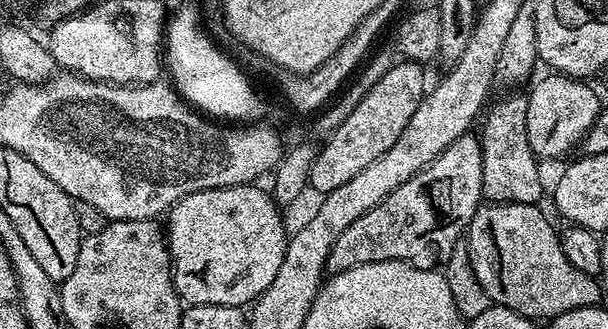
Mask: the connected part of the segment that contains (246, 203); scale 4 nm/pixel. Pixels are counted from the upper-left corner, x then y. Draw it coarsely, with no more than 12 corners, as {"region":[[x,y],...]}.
{"region":[[256,184],[168,210],[186,306],[256,301],[279,275],[282,210]]}

